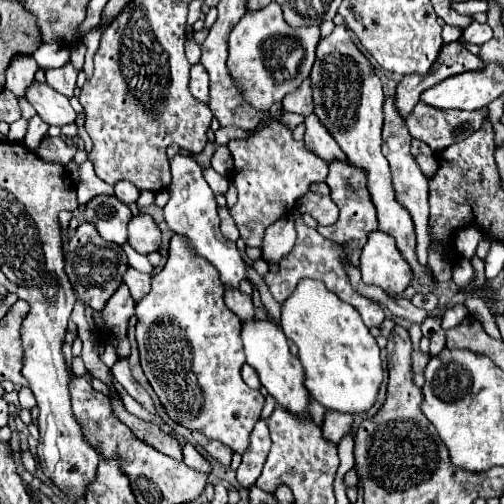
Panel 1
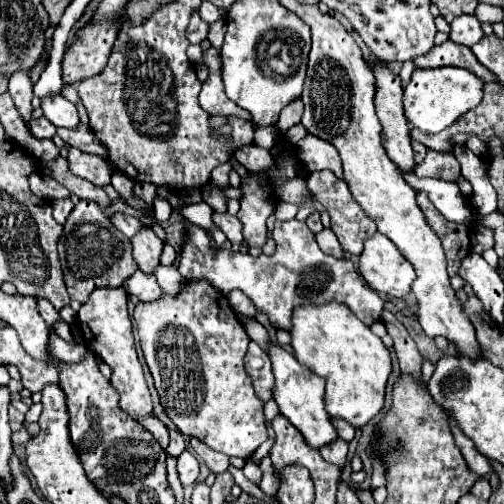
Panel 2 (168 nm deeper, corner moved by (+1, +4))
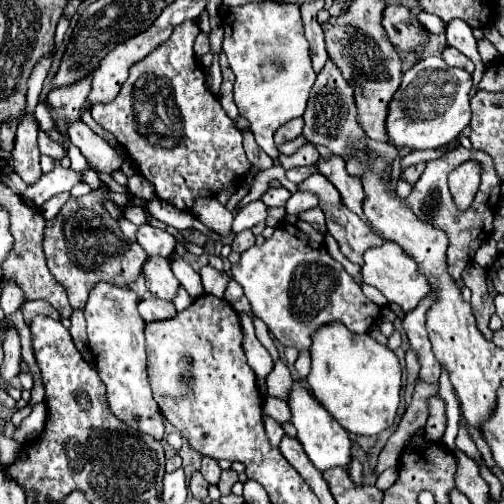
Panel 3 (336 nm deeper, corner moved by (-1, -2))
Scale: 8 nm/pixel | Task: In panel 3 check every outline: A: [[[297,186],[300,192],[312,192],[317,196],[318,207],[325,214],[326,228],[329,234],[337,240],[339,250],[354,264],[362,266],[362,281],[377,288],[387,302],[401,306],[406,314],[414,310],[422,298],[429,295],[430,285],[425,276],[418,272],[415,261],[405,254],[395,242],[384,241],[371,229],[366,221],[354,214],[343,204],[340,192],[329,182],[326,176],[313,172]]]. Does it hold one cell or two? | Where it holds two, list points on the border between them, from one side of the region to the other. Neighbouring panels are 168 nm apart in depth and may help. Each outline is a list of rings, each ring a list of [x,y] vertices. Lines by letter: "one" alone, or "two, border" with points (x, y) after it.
A: two, border (384, 241), (381, 245), (370, 247), (362, 255), (362, 265)

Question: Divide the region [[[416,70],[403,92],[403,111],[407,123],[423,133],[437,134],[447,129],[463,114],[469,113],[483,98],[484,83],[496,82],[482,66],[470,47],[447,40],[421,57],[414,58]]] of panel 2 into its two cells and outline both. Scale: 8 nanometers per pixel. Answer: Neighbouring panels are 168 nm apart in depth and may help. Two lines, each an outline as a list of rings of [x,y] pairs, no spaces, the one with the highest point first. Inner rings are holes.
[[[452,40],[433,45],[433,49],[428,53],[414,58],[414,63],[416,69],[437,69],[440,66],[466,68],[484,83],[496,82],[495,76],[477,61],[470,47],[457,44]]]
[[[440,66],[437,69],[416,69],[403,92],[405,119],[423,133],[437,134],[476,108],[483,98],[483,90],[484,81],[466,68]]]

